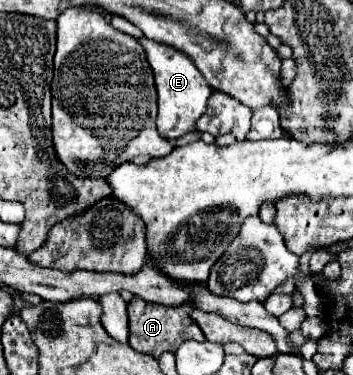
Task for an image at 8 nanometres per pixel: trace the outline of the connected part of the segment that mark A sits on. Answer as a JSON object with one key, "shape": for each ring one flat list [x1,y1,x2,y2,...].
{"shape":[[134,298,128,304,128,320,130,320,130,324,128,324,130,326,128,344,140,354,150,354,154,358,160,358,160,354,174,352,186,340,198,340,198,342,206,340,202,330,190,320,190,312,192,312,190,304,168,308,168,306,162,306,162,304,144,302,142,298]]}

